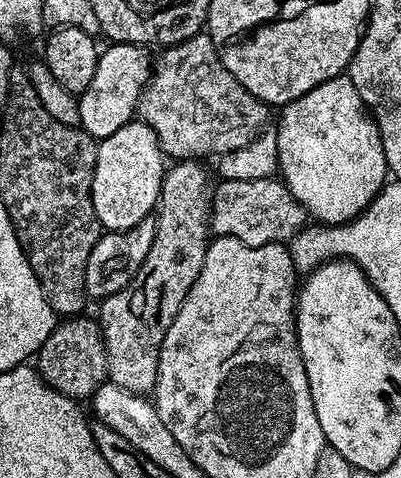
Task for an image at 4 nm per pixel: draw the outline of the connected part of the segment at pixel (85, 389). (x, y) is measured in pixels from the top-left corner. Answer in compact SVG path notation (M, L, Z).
M69 316L58 321L57 329L47 336L47 340L35 355L35 369L42 380L60 394L66 394L74 400L92 399L96 390L109 377L105 341L101 335L101 327L86 316Z

